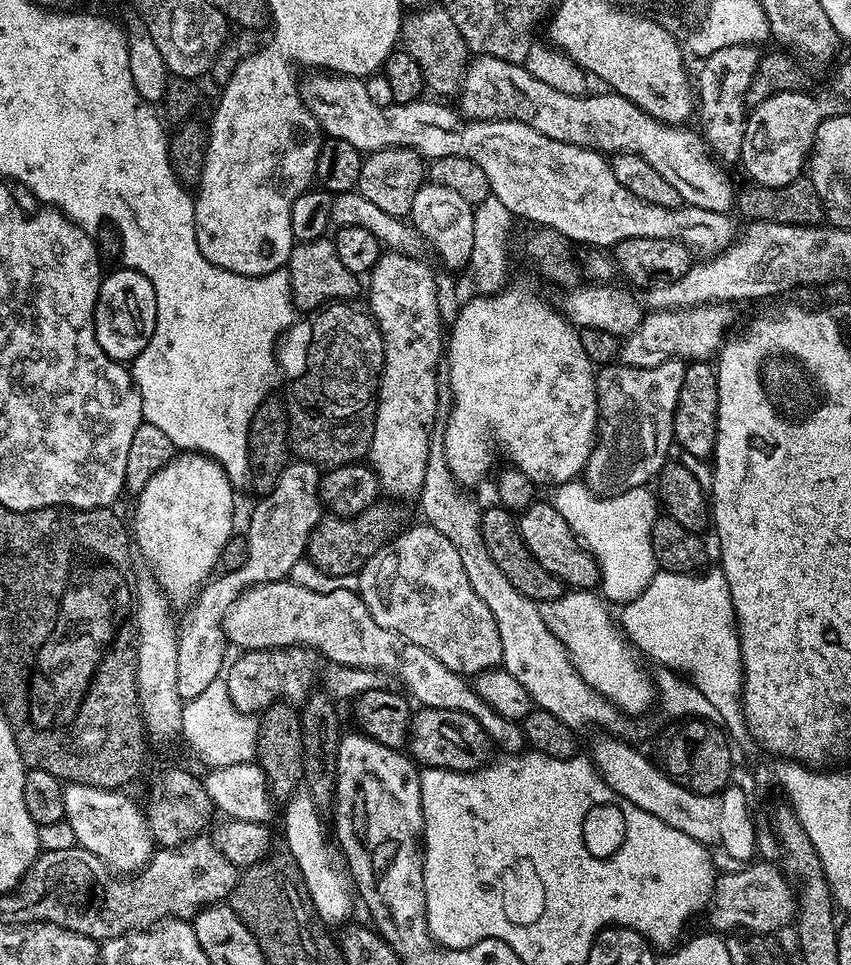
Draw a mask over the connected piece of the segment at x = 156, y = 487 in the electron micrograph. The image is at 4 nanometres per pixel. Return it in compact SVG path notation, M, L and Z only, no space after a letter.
M181 451L173 455L172 461L162 466L162 470L158 470L158 474L154 474L154 478L150 478L150 482L146 482L146 486L135 497L136 517L130 520L134 544L139 555L140 552L144 555L145 562L149 564L145 565L169 601L190 599L192 591L194 596L217 571L222 546L226 546L226 542L234 535L232 491L234 485L225 476L224 468L218 460L202 452Z

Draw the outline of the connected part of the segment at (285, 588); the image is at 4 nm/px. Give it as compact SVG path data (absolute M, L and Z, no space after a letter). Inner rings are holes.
M288 578L258 584L234 601L231 610L224 616L224 633L228 635L229 645L236 647L237 644L240 650L252 652L302 645L329 663L370 668L392 676L396 674L419 705L470 714L482 726L489 741L504 751L501 753L520 754L525 751L526 741L519 723L500 716L465 677L443 666L422 646L379 626L359 593L346 590L316 593L305 586L293 584Z

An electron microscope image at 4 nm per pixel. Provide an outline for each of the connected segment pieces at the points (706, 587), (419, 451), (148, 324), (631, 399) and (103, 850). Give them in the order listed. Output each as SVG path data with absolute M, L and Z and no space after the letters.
M657 571L655 578L629 604L619 609L618 627L626 635L629 645L635 646L641 653L645 652L661 668L670 668L680 673L695 688L702 690L710 703L718 706L718 714L724 716L724 724L740 724L742 720L742 669L740 667L740 639L734 627L732 599L730 590L724 583L723 571L705 571L699 578L693 578L686 572Z
M384 250L381 251L378 262L373 266L370 275L366 280L366 296L368 292L368 304L370 315L376 321L382 334L382 342L384 343L384 374L380 376L380 390L376 398L376 417L374 418L374 434L372 435L372 446L368 450L366 457L367 463L380 480L380 487L385 493L397 492L398 495L404 496L407 492L419 494L422 490L422 478L426 478L426 466L428 465L429 456L433 455L432 448L432 427L436 424L436 411L440 408L440 384L442 388L442 380L436 377L436 371L442 368L442 353L446 348L446 340L442 335L440 337L440 328L442 321L440 318L440 299L438 291L436 292L436 276L432 273L432 268L424 260L419 260L416 256L407 256L404 250Z
M123 266L103 277L94 310L94 330L98 346L111 360L131 362L143 350L154 334L156 325L156 295L150 278Z
M667 360L649 368L635 368L617 362L596 372L596 436L582 473L583 483L593 495L617 496L626 490L651 485L660 475L662 466L669 459L668 451L674 448L672 423L685 367L683 360Z
M65 783L64 801L66 810L64 820L68 828L72 831L73 841L78 842L79 847L90 850L102 861L109 870L116 874L126 874L122 872L139 873L141 868L145 868L151 860L154 851L154 841L152 830L148 825L148 818L143 807L139 808L128 796L123 796L123 791L112 791L110 789L95 788L92 785Z

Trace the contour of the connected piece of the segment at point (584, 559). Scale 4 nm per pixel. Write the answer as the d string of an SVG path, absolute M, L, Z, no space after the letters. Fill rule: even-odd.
M533 502L518 516L521 538L529 548L529 554L572 590L592 590L600 583L600 566L595 556L583 547L572 533L566 518L558 514L555 503Z

